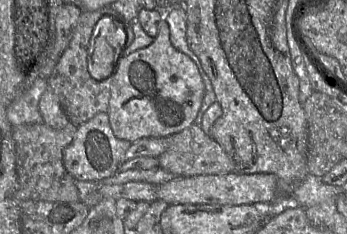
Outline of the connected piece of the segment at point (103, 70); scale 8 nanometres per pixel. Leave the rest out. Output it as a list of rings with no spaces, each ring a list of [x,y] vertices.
[[[120,16],[101,17],[88,45],[87,66],[92,78],[102,81],[114,73],[125,42],[125,21]]]

